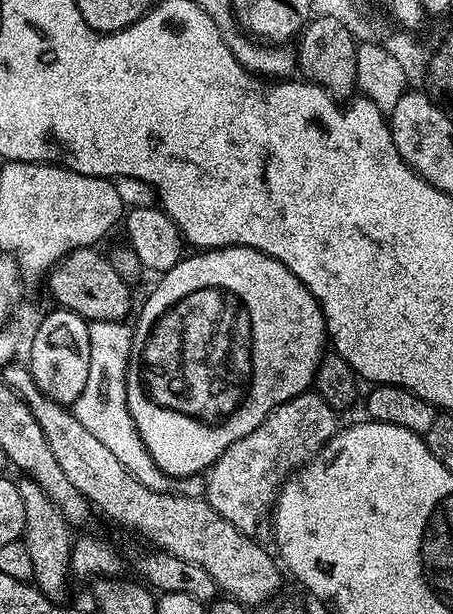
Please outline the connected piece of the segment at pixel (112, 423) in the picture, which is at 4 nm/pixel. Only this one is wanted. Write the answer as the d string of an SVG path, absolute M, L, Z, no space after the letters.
M125 321L120 322L91 322L90 323L90 363L88 364L88 384L84 384L84 392L80 392L80 400L73 404L73 411L100 440L100 444L106 445L112 456L120 460L122 467L140 484L144 484L150 490L159 490L162 494L168 494L173 491L175 494L184 494L194 496L199 493L200 486L197 481L184 478L169 478L152 460L152 456L144 448L140 440L140 432L136 432L136 424L128 412L126 403L126 362L130 358L130 349L132 348L132 339L134 331Z

